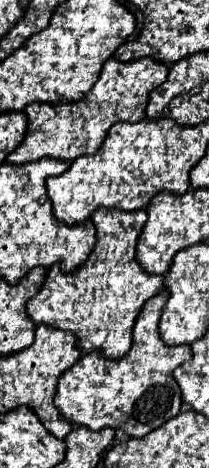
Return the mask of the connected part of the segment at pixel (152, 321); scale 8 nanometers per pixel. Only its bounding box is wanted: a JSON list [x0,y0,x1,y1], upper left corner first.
[55,288,191,438]

